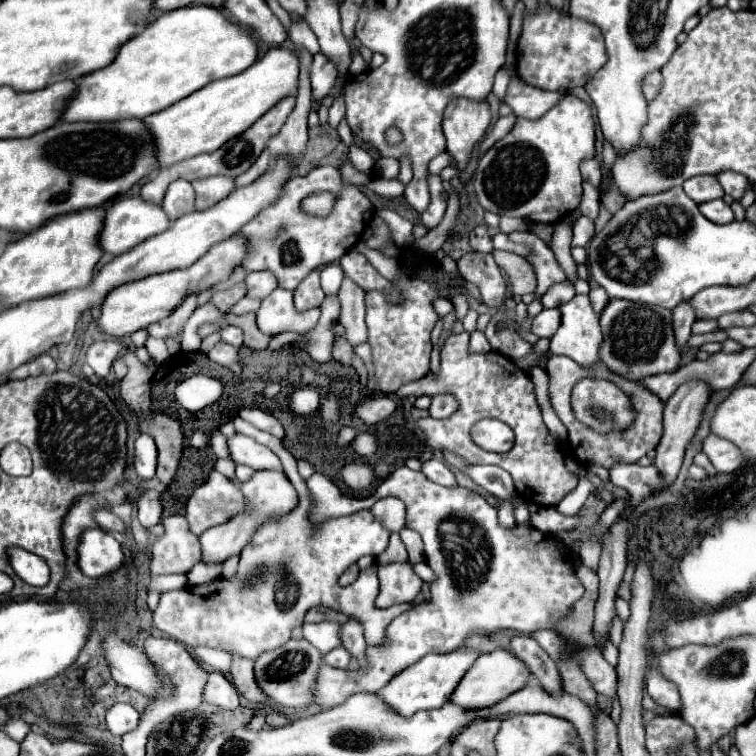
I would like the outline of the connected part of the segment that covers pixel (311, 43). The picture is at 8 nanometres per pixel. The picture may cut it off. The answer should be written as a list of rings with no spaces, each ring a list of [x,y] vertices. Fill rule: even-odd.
[[[293,19],[291,21],[291,27],[289,27],[289,39],[297,45],[297,47],[303,47],[307,51],[311,51],[313,55],[319,51],[319,43],[317,43],[317,37],[315,33],[305,25],[303,19]]]

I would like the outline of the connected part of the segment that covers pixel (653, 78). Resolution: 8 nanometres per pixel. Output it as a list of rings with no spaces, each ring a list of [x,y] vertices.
[[[659,71],[649,73],[645,77],[645,81],[643,81],[643,93],[645,93],[647,101],[653,101],[657,97],[657,93],[659,93],[661,87],[663,87],[663,75]]]

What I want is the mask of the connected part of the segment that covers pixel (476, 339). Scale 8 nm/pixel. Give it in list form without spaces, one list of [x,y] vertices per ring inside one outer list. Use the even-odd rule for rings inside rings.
[[[481,331],[471,333],[471,341],[469,341],[469,353],[489,353],[491,345],[485,339],[485,335]]]

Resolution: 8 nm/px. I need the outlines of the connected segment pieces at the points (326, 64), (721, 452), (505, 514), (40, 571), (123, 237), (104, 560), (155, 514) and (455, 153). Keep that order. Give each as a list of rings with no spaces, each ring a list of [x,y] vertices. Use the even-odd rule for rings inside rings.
[[[317,53],[313,57],[311,69],[309,69],[309,77],[311,77],[311,91],[313,91],[313,101],[321,103],[333,89],[333,83],[337,79],[337,69],[335,65],[321,53]]]
[[[707,435],[703,439],[701,451],[709,457],[709,461],[719,473],[731,473],[743,463],[743,455],[739,453],[739,449],[731,445],[731,441],[717,435]]]
[[[503,500],[498,508],[499,523],[506,528],[512,527],[516,524],[513,513],[513,504],[511,501]]]
[[[9,547],[7,549],[9,563],[13,565],[13,571],[25,581],[25,583],[42,587],[47,584],[47,563],[41,557],[21,549],[21,547]]]
[[[141,197],[119,199],[115,205],[111,205],[107,209],[105,227],[103,227],[103,233],[101,233],[101,249],[105,253],[111,253],[111,255],[121,255],[125,251],[131,251],[141,241],[169,229],[169,225],[171,225],[171,219],[163,211],[161,203],[151,203],[151,201],[145,201]]]
[[[85,529],[77,545],[77,565],[87,577],[103,577],[123,563],[119,541],[103,529]]]
[[[149,489],[139,497],[139,521],[143,527],[157,525],[161,521],[161,511],[159,493],[155,489]]]
[[[455,99],[449,103],[445,117],[443,117],[443,133],[447,137],[447,151],[449,155],[455,159],[457,169],[465,169],[471,155],[473,155],[473,147],[483,139],[487,127],[491,123],[491,113],[489,113],[489,105],[485,101],[469,101],[469,99]]]

